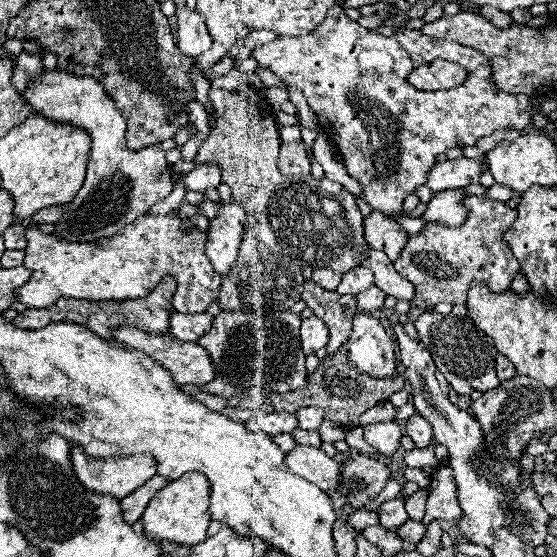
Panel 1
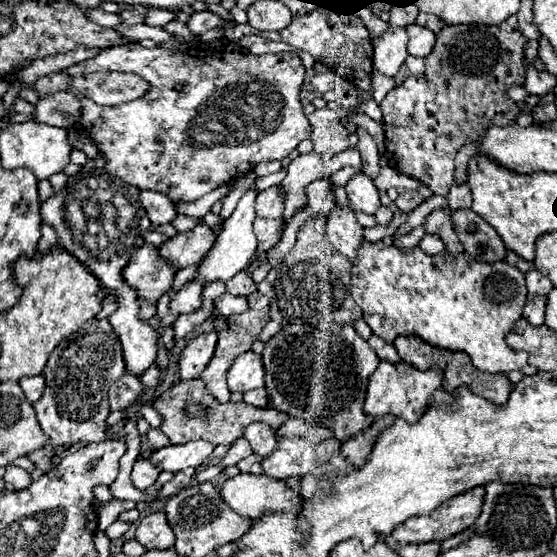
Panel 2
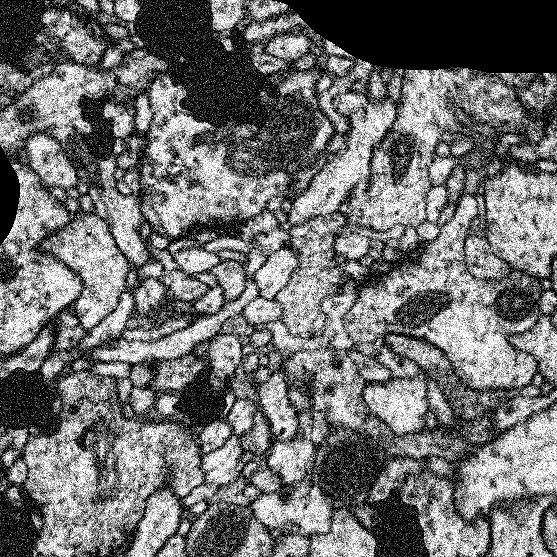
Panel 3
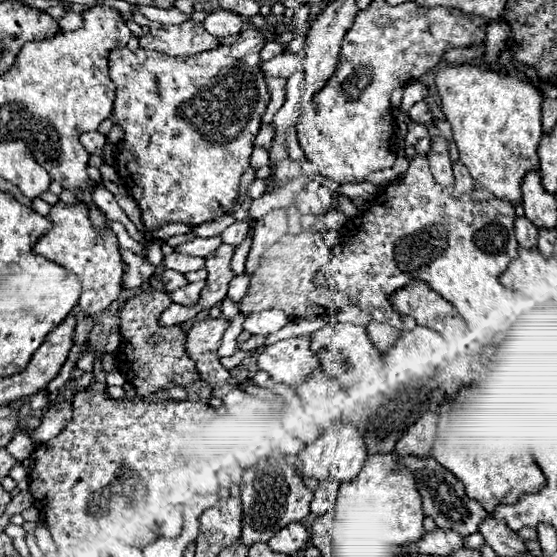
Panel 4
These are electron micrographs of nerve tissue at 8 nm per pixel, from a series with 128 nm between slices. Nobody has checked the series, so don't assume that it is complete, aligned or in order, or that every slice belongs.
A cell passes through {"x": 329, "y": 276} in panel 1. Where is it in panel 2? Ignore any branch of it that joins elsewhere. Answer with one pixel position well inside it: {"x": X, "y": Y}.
{"x": 244, "y": 284}

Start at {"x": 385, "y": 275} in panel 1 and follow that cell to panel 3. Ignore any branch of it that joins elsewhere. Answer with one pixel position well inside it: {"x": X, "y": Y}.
{"x": 330, "y": 187}

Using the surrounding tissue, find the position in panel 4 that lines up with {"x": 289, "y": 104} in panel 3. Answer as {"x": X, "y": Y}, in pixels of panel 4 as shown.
{"x": 236, "y": 79}

